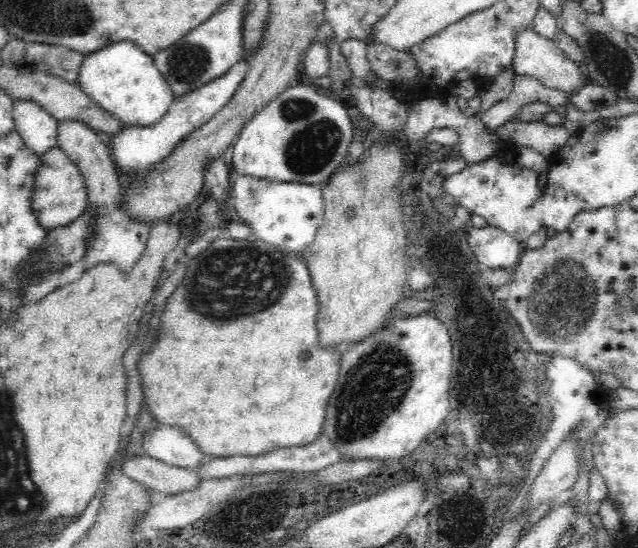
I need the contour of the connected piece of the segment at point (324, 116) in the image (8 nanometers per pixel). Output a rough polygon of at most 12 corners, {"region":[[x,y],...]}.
{"region":[[291,84],[232,143],[239,175],[323,184],[347,159],[345,104]]}

